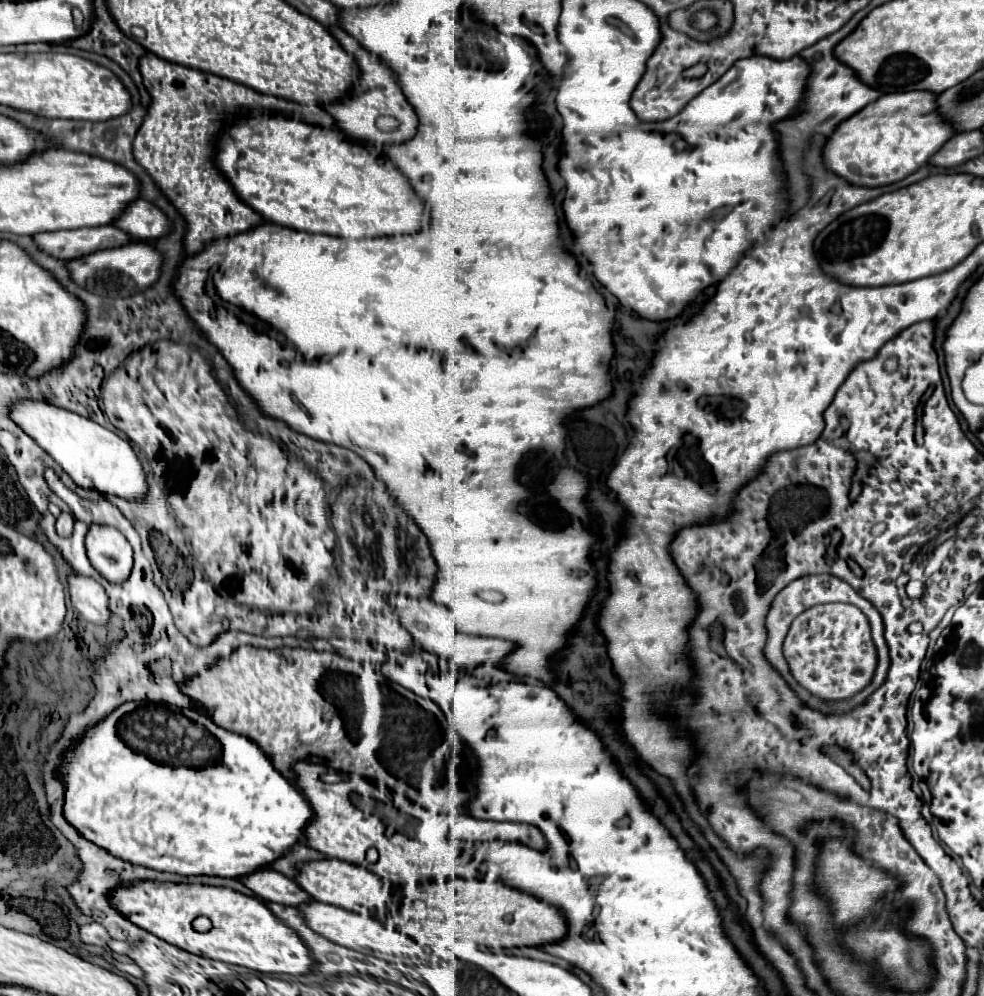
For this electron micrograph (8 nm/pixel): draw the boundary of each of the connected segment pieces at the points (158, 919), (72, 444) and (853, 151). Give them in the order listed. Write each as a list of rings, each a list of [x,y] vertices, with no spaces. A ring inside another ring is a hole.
[[[134,881],[112,889],[108,893],[108,901],[134,925],[194,955],[242,965],[260,973],[304,975],[314,965],[302,939],[278,921],[262,901],[228,887]],[[198,915],[206,915],[212,921],[212,929],[208,933],[196,933],[192,929],[192,921]]]
[[[36,399],[14,401],[10,405],[10,419],[18,423],[18,427],[22,427],[22,431],[26,431],[26,435],[30,435],[80,487],[114,493],[122,499],[140,499],[146,495],[148,485],[142,465],[130,443],[120,439],[114,431],[68,409]]]
[[[928,91],[890,93],[868,103],[844,119],[826,139],[822,149],[824,167],[850,181],[850,185],[882,187],[914,173],[954,135],[950,123],[936,113],[936,95]]]

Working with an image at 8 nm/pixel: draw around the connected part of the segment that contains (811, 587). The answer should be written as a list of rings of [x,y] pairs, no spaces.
[[[804,575],[800,579],[794,579],[792,583],[788,583],[776,597],[774,597],[774,603],[770,605],[770,611],[768,611],[768,617],[766,617],[766,629],[768,629],[768,641],[766,641],[766,659],[770,661],[770,665],[782,675],[782,679],[786,679],[786,685],[794,689],[794,693],[804,693],[804,689],[792,679],[790,671],[788,671],[788,665],[786,665],[786,659],[782,655],[782,643],[784,643],[784,637],[790,629],[790,623],[806,609],[814,607],[814,605],[820,605],[820,603],[852,603],[856,605],[870,621],[870,627],[872,627],[872,639],[876,643],[876,649],[878,649],[878,667],[876,667],[876,673],[874,673],[874,679],[872,683],[866,687],[870,689],[870,693],[874,693],[884,681],[886,681],[886,675],[888,675],[888,667],[890,667],[890,657],[888,657],[888,645],[886,645],[886,639],[884,639],[884,625],[882,625],[882,617],[880,613],[876,611],[876,607],[866,601],[864,597],[860,597],[846,581],[834,577],[834,575]]]

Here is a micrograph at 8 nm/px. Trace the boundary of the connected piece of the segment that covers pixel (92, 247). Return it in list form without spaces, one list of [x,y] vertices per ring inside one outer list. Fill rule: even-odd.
[[[94,227],[94,229],[78,229],[78,231],[52,231],[32,237],[34,243],[56,259],[76,259],[80,255],[88,255],[100,249],[112,249],[130,243],[130,237],[118,227]]]

